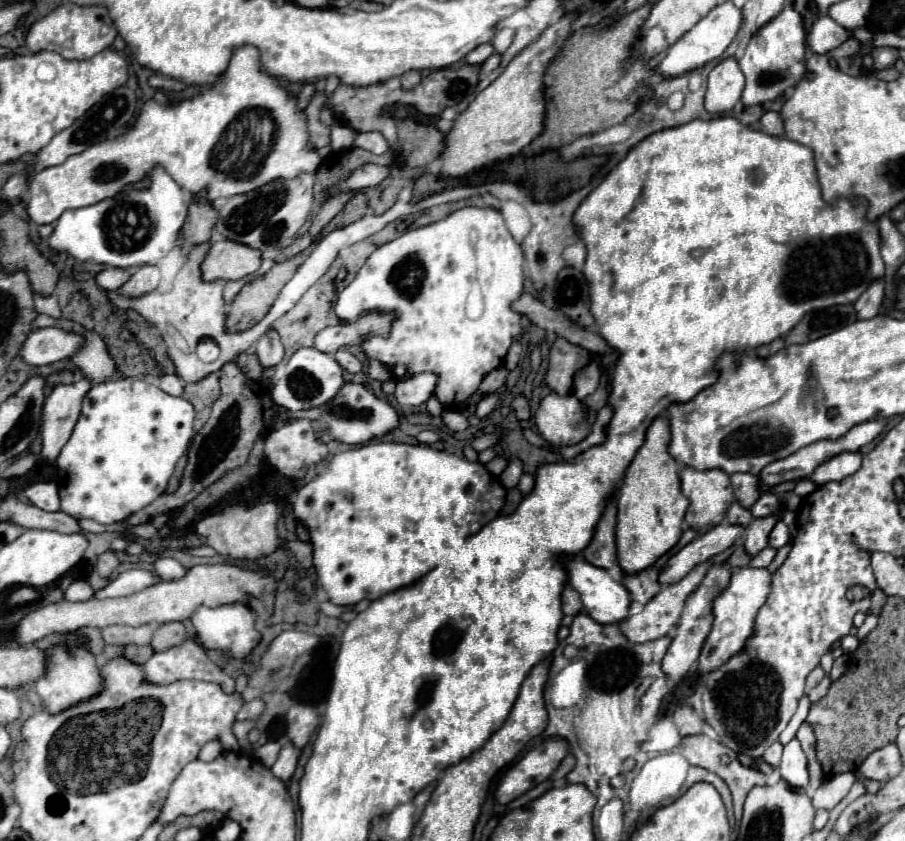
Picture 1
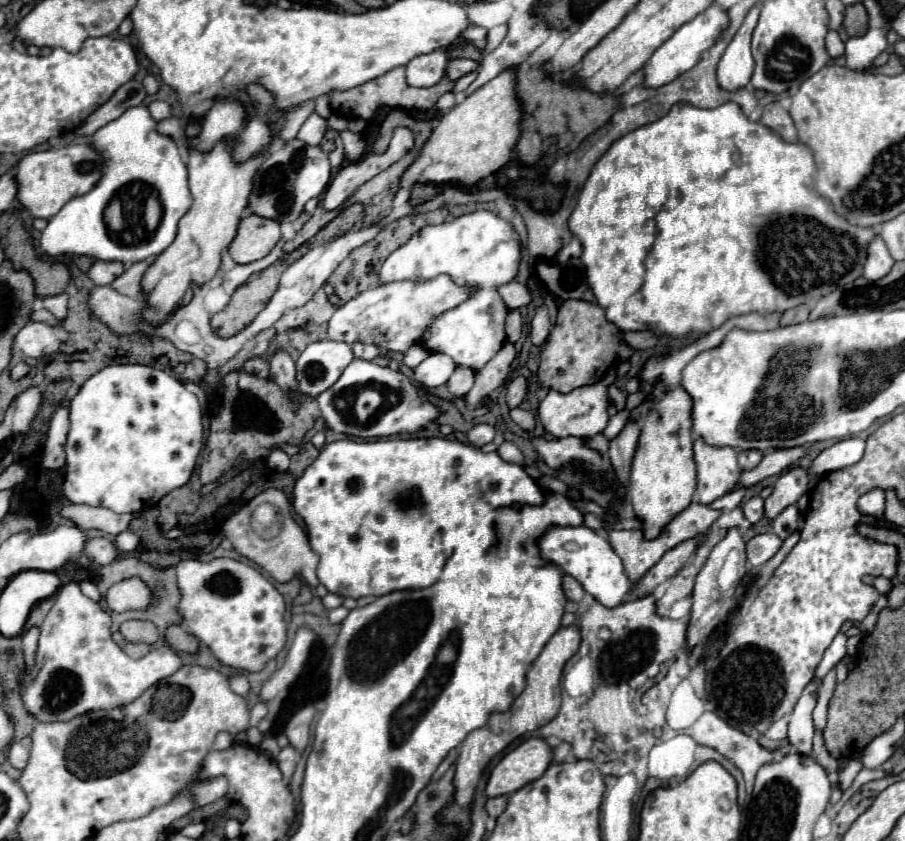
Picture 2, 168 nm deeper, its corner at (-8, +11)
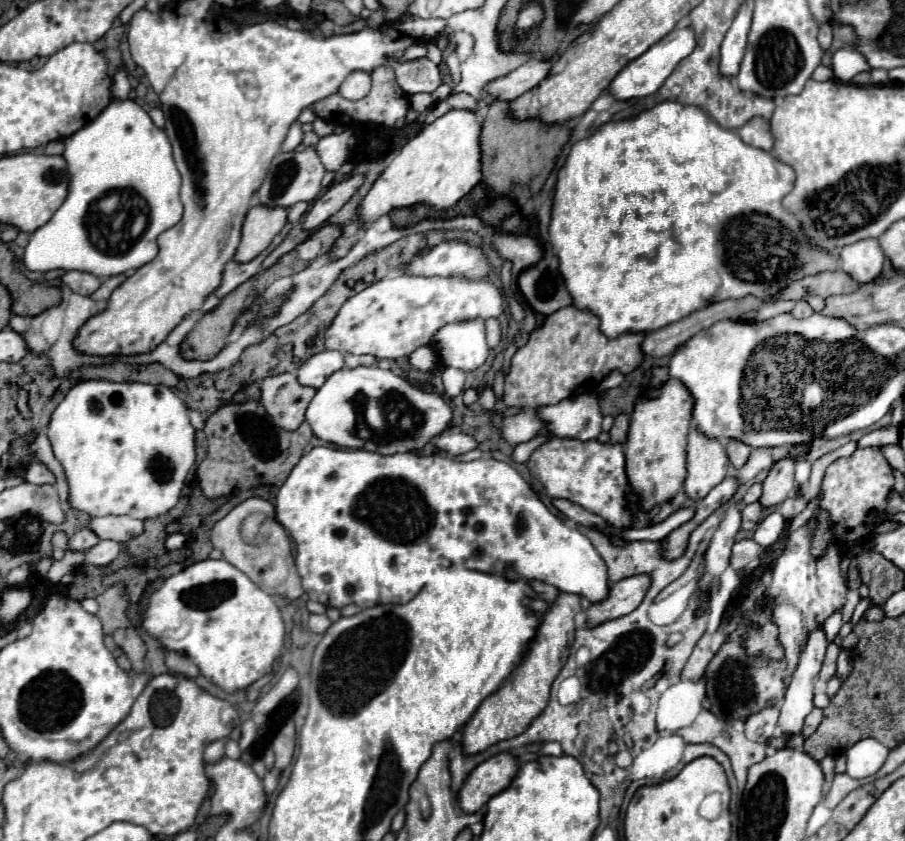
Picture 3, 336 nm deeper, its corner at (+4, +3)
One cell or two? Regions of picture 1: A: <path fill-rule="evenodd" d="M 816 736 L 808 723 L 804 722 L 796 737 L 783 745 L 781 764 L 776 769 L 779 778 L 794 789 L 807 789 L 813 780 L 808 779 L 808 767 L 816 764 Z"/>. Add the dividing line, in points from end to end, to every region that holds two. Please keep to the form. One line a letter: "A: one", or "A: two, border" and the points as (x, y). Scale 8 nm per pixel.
A: two, border (796, 737), (802, 751), (810, 765)

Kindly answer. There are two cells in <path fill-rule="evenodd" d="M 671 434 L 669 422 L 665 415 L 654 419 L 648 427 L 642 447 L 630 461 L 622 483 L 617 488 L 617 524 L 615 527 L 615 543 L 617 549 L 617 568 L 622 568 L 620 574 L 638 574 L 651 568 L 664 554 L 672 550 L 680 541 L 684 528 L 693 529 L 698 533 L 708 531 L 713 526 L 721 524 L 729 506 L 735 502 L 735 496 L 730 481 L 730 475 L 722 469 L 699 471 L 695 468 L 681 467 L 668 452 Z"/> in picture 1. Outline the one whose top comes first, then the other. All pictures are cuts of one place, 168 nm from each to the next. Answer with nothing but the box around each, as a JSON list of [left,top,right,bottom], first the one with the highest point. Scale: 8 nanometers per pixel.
[[615,414,689,575],[679,467,735,533]]

